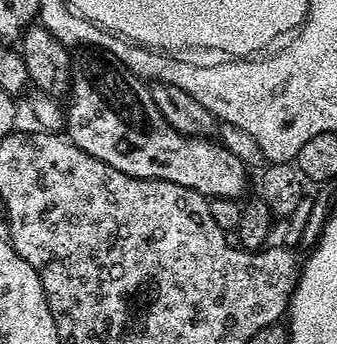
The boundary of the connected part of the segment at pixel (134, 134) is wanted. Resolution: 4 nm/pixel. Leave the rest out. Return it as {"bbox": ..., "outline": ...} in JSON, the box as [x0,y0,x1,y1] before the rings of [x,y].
{"bbox":[65,50,248,200],"outline":[[[82,50],[72,64],[72,75],[68,99],[65,101],[65,135],[80,150],[92,154],[92,158],[100,158],[108,166],[116,166],[124,174],[132,178],[145,180],[163,180],[176,182],[176,186],[188,186],[188,190],[196,190],[196,194],[210,200],[233,200],[238,196],[245,197],[246,174],[248,167],[240,158],[219,143],[217,139],[205,136],[185,136],[180,134],[160,114],[156,102],[152,102],[152,94],[147,81],[132,74],[132,70],[120,63],[117,58],[107,52]]]}

